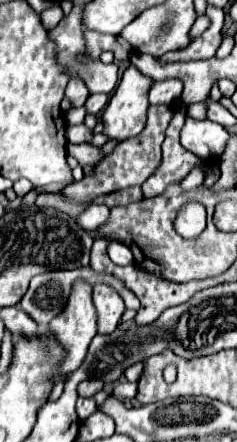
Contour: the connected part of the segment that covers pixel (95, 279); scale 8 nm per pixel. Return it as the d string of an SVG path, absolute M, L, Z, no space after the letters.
M88 265L88 267L80 267L80 269L72 269L72 271L50 271L50 273L36 275L36 277L30 281L30 289L28 289L26 295L22 297L20 307L38 323L40 329L46 329L46 325L64 309L64 305L66 305L66 301L68 301L68 293L70 293L70 289L72 289L72 283L74 283L76 279L86 279L86 281L92 283L92 285L96 285L96 283L112 285L114 289L118 289L118 293L122 295L122 299L124 299L124 303L126 303L128 309L134 309L134 311L140 309L138 297L124 285L122 279L118 279L118 277L114 277L114 275L110 275L110 273L98 273L98 271L94 271L90 265Z

